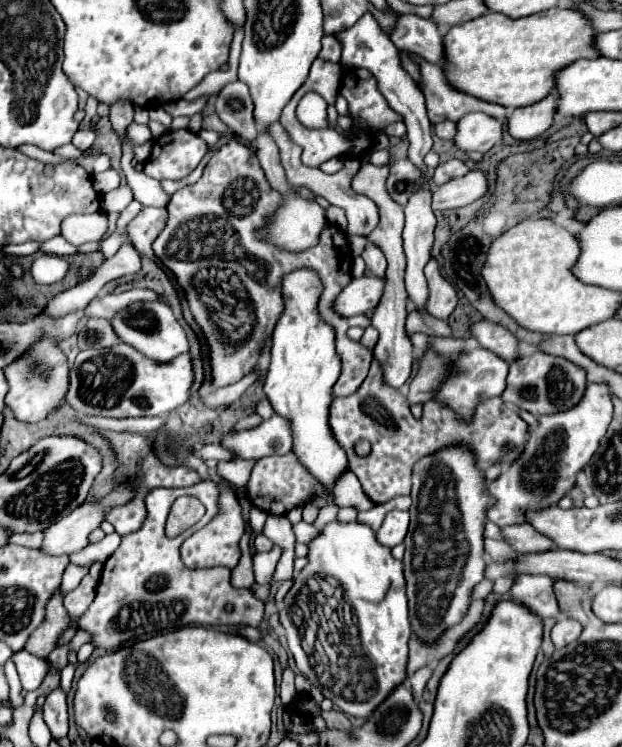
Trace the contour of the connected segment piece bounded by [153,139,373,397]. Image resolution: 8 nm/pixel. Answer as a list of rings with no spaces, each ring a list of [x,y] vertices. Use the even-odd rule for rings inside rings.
[[[231,139],[229,143],[225,143],[219,149],[217,155],[213,155],[213,159],[207,163],[207,167],[203,171],[203,177],[195,185],[183,187],[171,195],[171,201],[167,205],[169,225],[155,239],[153,249],[155,249],[155,255],[159,257],[159,261],[169,271],[173,271],[177,283],[183,287],[185,297],[189,301],[189,307],[193,311],[193,317],[199,323],[201,331],[205,333],[205,339],[207,339],[209,349],[211,349],[211,367],[213,367],[213,379],[215,379],[217,387],[225,387],[225,385],[235,383],[237,379],[241,379],[245,373],[249,373],[257,365],[259,351],[261,351],[265,339],[273,333],[277,317],[283,311],[281,277],[285,273],[297,269],[297,267],[317,269],[317,273],[321,273],[321,279],[325,285],[321,301],[319,301],[319,311],[321,311],[321,317],[325,321],[335,325],[337,353],[341,355],[341,361],[343,361],[341,377],[335,383],[335,397],[345,397],[345,395],[355,393],[359,389],[359,385],[363,383],[363,379],[369,373],[369,365],[371,365],[371,357],[373,357],[373,353],[369,353],[369,349],[361,349],[361,345],[357,341],[347,337],[347,329],[351,325],[367,327],[369,319],[365,315],[341,317],[333,309],[337,295],[353,279],[351,277],[349,241],[347,241],[345,231],[341,231],[337,225],[329,225],[329,223],[323,227],[323,231],[319,235],[319,243],[315,247],[309,247],[309,249],[299,251],[299,253],[283,251],[283,249],[275,247],[273,243],[257,237],[257,233],[267,225],[267,219],[273,217],[273,213],[281,207],[281,201],[283,201],[281,195],[275,189],[271,189],[263,169],[259,167],[257,157],[245,145]]]

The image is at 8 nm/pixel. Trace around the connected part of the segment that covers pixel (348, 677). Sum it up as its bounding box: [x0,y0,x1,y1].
[281,521,411,719]

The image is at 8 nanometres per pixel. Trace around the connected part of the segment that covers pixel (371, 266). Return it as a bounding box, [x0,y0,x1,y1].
[361,243,387,277]

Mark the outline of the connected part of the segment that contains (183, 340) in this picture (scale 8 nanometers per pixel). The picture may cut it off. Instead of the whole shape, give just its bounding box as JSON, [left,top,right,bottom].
[111,303,189,363]

